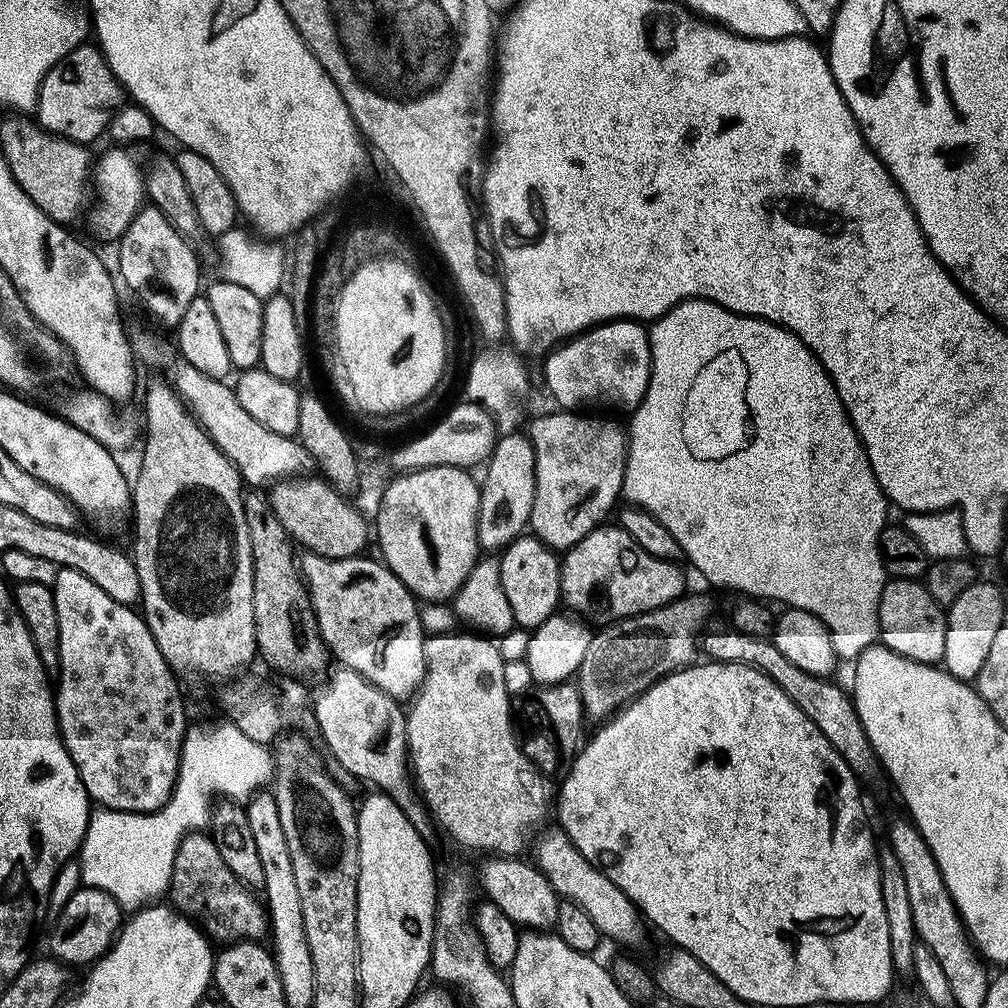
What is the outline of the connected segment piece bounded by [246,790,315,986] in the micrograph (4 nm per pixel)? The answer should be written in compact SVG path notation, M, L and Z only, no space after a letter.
M260 790L247 801L246 809L250 831L258 848L259 861L265 874L262 889L266 899L266 911L270 921L270 951L276 962L278 978L286 986L315 982L314 962L310 958L310 946L306 942L306 922L302 922L302 898L298 898L298 882L294 882L294 862L290 862L290 846L286 846L286 834L282 834L282 818L278 818L276 797L271 791Z

